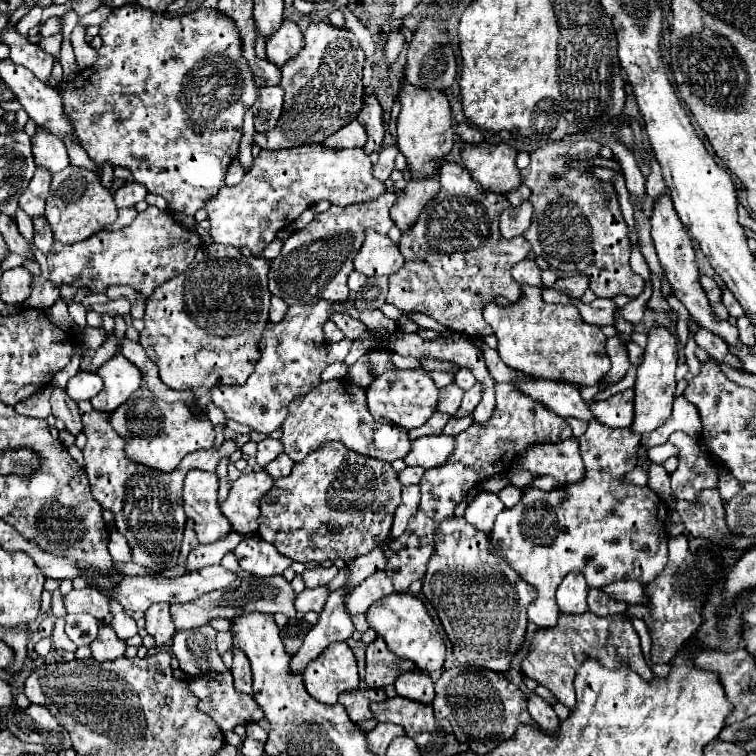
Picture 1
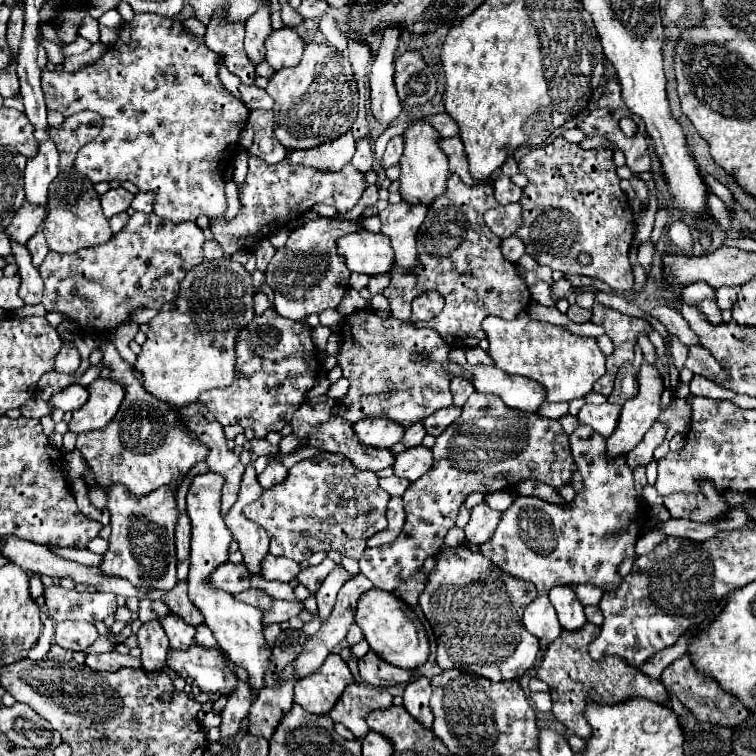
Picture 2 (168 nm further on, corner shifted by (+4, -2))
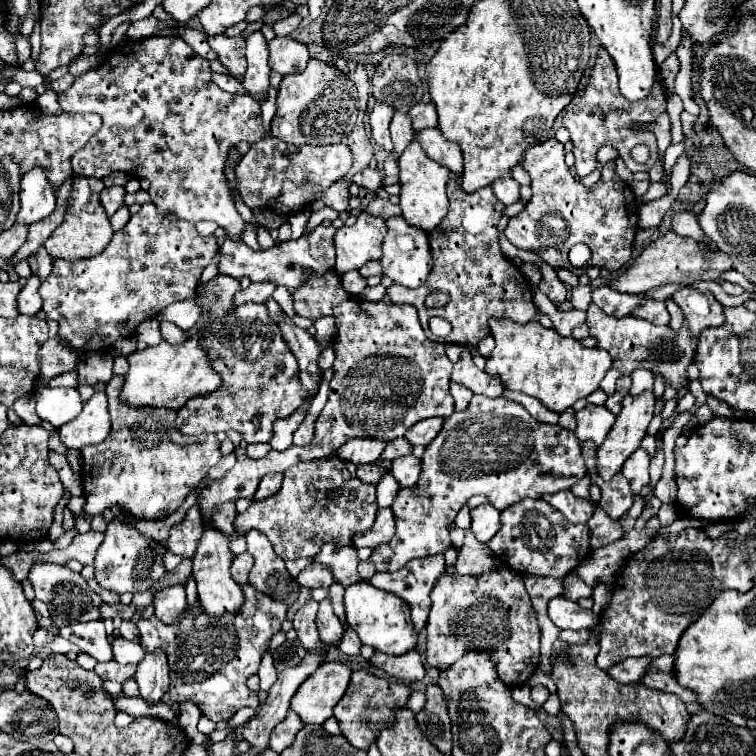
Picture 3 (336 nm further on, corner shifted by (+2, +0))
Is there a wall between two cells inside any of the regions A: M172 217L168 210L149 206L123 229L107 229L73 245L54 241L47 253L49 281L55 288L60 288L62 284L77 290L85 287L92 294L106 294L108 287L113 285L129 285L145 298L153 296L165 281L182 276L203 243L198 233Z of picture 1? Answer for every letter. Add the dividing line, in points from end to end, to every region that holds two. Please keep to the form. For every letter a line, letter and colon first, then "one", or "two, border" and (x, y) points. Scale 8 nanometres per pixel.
A: one

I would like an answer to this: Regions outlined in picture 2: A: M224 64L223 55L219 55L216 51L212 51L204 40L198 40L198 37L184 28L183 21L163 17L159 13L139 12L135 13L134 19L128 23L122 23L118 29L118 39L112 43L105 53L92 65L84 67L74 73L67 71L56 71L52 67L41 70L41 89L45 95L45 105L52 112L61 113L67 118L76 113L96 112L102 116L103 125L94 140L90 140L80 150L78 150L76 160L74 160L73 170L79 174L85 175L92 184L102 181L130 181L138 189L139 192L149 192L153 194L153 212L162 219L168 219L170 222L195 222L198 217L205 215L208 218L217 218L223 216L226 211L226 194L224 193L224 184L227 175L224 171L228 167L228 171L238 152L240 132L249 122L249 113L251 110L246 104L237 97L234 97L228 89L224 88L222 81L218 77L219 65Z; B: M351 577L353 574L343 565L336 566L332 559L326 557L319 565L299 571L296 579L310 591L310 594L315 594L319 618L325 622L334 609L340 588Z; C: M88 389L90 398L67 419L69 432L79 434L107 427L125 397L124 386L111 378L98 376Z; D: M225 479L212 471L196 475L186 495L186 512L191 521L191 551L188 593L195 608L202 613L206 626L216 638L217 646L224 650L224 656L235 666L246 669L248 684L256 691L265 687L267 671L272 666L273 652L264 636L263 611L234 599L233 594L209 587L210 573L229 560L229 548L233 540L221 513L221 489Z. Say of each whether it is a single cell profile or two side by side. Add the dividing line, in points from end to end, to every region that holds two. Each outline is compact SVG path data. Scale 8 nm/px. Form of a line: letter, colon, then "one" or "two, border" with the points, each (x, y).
A: one
B: two, border (336, 566), (325, 577), (315, 594)
C: one
D: one

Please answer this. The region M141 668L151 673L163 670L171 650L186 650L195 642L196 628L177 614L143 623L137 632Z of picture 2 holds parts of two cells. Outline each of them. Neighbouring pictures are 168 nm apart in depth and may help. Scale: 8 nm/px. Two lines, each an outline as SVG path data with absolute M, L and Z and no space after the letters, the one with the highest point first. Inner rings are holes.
M169 614L159 619L162 623L163 631L169 639L171 650L186 650L195 642L196 628L192 624L185 623L177 614Z
M159 620L147 621L138 629L137 635L141 668L151 673L163 670L171 649L162 623L159 623Z

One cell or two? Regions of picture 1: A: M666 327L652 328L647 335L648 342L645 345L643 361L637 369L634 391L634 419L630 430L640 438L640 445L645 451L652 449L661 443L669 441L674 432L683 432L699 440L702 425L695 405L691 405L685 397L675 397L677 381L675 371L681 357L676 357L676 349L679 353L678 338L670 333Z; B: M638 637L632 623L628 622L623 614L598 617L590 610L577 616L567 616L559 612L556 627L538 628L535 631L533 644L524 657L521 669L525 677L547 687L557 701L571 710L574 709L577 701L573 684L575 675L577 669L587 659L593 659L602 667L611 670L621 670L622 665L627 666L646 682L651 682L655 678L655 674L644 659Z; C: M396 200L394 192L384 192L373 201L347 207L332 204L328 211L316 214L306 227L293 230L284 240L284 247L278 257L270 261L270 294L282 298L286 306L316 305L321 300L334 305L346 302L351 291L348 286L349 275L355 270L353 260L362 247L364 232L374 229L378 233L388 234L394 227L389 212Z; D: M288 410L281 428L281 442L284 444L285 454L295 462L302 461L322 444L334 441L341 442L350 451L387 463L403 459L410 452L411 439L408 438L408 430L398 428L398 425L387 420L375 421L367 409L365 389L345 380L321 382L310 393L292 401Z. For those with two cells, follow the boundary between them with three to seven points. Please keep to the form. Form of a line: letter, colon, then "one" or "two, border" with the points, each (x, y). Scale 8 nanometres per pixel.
A: two, border (675, 397), (672, 401), (671, 412), (661, 425), (650, 432), (640, 435)
B: one
C: one
D: one

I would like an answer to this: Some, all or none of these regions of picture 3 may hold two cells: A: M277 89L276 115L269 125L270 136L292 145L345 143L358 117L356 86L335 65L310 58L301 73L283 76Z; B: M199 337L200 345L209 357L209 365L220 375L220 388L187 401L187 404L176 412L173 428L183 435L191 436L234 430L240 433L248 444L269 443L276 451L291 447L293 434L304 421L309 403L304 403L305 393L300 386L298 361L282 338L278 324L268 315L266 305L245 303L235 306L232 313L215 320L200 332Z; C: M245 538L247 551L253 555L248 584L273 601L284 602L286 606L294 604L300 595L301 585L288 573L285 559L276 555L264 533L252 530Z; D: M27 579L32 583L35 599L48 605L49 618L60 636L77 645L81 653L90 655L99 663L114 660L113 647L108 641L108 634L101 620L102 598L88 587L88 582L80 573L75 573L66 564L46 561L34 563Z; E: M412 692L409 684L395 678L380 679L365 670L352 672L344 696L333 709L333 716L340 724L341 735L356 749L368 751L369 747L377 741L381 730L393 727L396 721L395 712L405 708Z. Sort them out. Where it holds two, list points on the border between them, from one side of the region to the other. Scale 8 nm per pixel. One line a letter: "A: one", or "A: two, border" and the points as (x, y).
A: one
B: two, border (303, 402), (288, 417), (277, 419), (272, 424), (269, 442)
C: one
D: two, border (100, 620), (77, 621), (58, 629)
E: one

